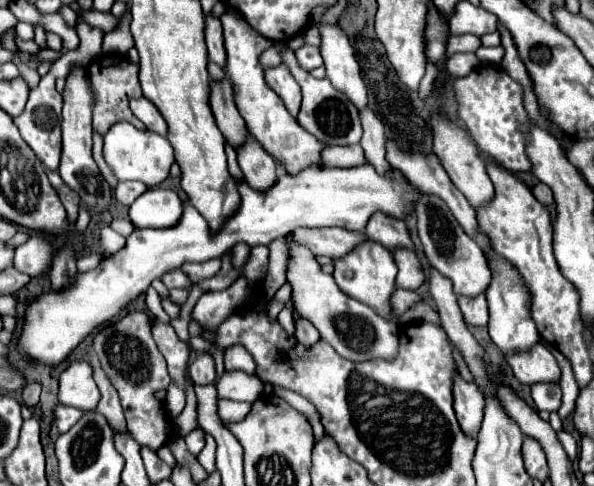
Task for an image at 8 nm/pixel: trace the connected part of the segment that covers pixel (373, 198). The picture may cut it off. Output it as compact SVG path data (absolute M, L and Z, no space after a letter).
M371 164L355 166L355 168L307 168L299 174L279 174L275 184L263 192L253 190L247 182L237 182L237 190L241 196L241 204L235 210L235 214L217 230L213 232L207 224L207 220L191 206L189 200L183 202L183 214L179 222L171 228L135 228L133 234L127 238L127 244L123 250L103 258L97 268L87 272L77 272L75 278L71 278L71 284L63 290L47 290L41 296L37 296L29 306L25 308L23 316L23 330L17 338L17 352L27 356L31 362L41 366L57 366L61 364L97 326L109 322L115 318L129 302L133 302L137 296L145 294L147 288L155 278L163 278L163 274L181 268L183 262L207 262L211 258L221 258L227 250L231 250L235 244L243 242L247 246L257 244L269 244L275 238L283 238L291 230L305 226L305 228L323 228L323 226L339 226L345 230L363 230L369 216L377 210L393 216L393 218L405 218L409 210L413 208L415 200L419 198L419 190L399 172L393 170L385 176L377 174Z

